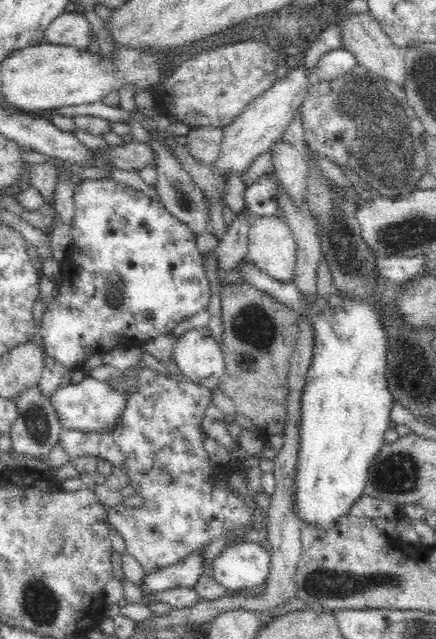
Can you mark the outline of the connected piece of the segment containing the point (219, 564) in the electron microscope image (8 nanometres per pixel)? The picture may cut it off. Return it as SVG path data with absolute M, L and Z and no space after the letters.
M246 540L224 548L213 561L213 578L228 593L261 590L270 575L270 551Z

